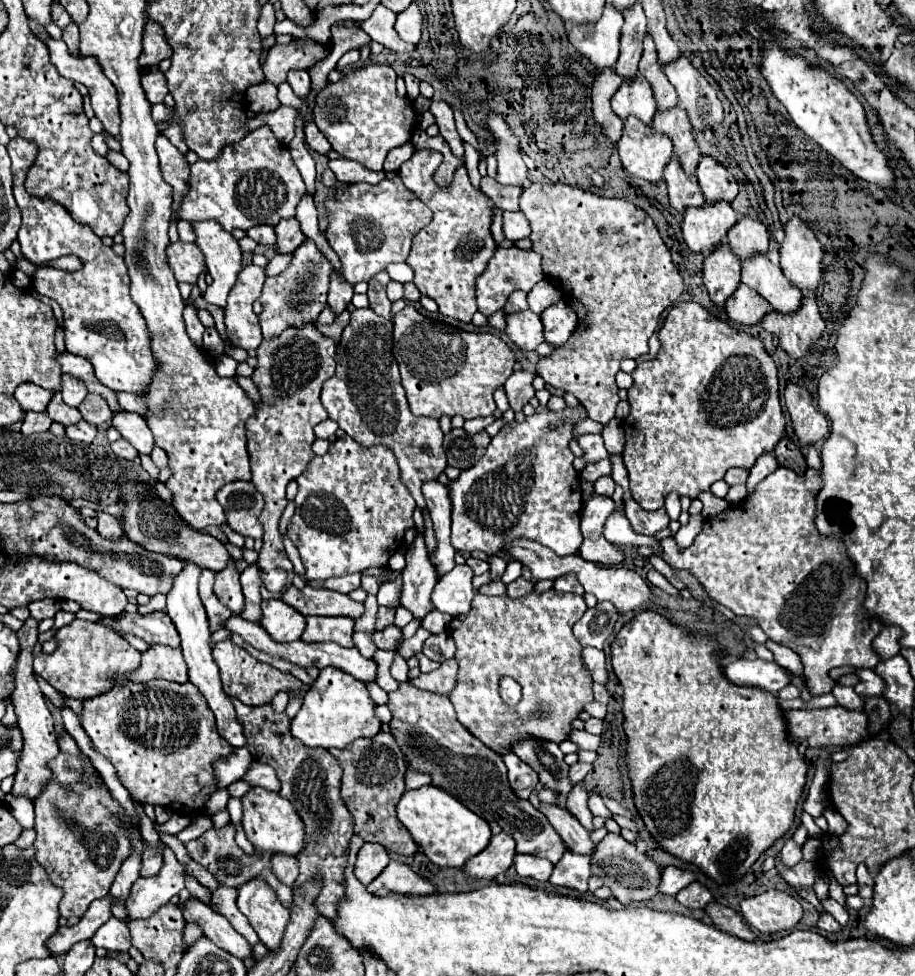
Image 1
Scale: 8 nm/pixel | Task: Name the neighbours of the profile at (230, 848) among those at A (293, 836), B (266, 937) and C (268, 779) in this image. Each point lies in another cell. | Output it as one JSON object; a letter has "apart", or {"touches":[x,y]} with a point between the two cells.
{"A":{"touches":[264,852]},"B":{"touches":[276,895]},"C":"apart"}

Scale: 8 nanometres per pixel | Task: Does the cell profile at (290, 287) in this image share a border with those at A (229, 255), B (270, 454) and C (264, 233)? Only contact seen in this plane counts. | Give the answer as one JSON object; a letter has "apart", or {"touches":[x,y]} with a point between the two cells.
{"A":"apart","B":{"touches":[288,329]},"C":"apart"}

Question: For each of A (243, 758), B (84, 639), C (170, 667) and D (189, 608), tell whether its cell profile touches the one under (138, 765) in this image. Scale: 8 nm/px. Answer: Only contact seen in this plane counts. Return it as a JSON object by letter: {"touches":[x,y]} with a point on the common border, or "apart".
{"A":{"touches":[213,763]},"B":{"touches":[99,694]},"C":{"touches":[151,679]},"D":{"touches":[211,712]}}

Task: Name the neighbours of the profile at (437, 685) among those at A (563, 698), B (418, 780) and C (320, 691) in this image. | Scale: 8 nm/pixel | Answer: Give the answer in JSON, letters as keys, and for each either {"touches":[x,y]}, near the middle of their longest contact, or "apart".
{"A":{"touches":[455,675]},"B":"apart","C":"apart"}

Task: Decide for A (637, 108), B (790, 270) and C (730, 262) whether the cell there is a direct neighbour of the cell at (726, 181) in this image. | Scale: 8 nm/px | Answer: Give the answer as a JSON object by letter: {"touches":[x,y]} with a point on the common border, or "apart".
{"A":"apart","B":"apart","C":"apart"}

